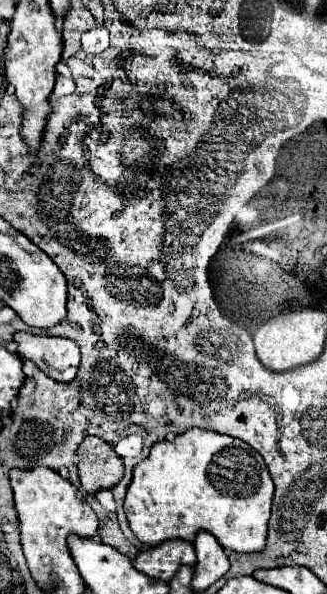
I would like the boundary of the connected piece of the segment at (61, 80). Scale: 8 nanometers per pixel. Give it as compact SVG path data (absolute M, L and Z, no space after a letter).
M57 74L57 84L55 84L53 94L55 96L65 96L65 94L71 94L73 90L75 90L75 82L71 78L65 78L65 76Z

